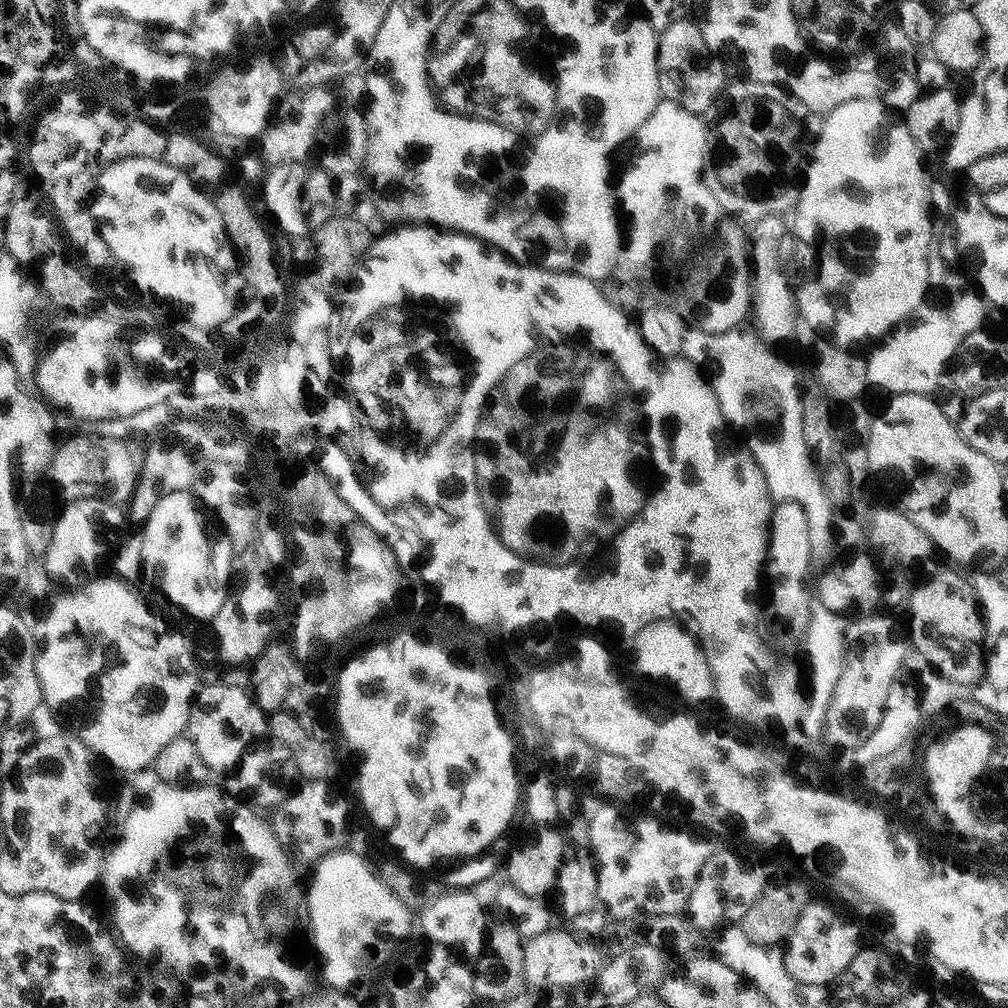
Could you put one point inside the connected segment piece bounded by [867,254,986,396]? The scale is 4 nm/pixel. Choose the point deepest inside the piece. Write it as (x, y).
(914, 358)

